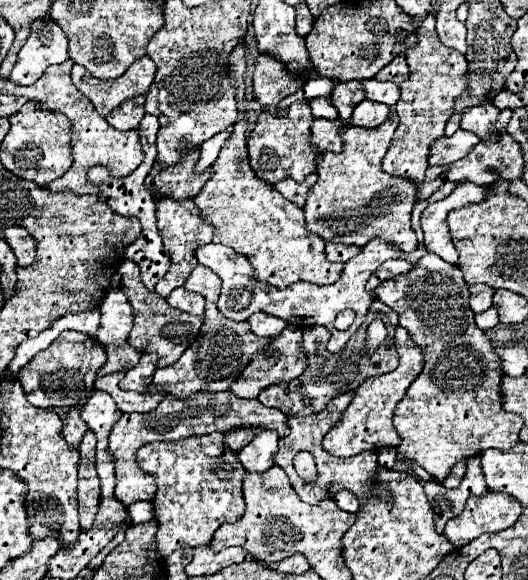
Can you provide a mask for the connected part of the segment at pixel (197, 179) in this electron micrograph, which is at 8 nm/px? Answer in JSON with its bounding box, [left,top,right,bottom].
[156,149,212,201]

